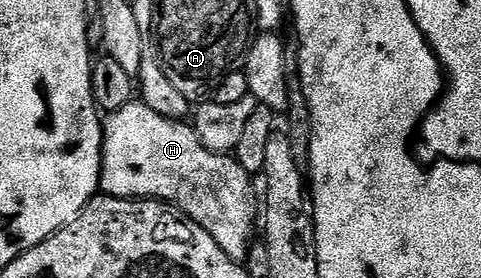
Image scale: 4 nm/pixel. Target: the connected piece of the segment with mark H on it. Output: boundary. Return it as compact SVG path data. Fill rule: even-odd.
M131 102L105 117L102 126L102 173L100 188L108 196L128 196L147 200L163 200L191 216L197 224L228 254L228 258L245 261L251 244L255 243L254 223L260 220L260 200L254 197L251 173L245 172L230 154L209 152L200 142L198 131L189 123L170 120L147 104Z

